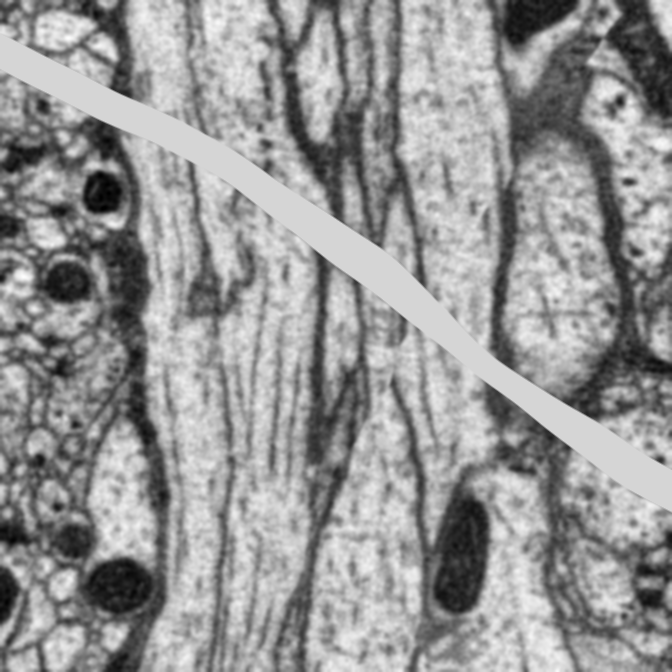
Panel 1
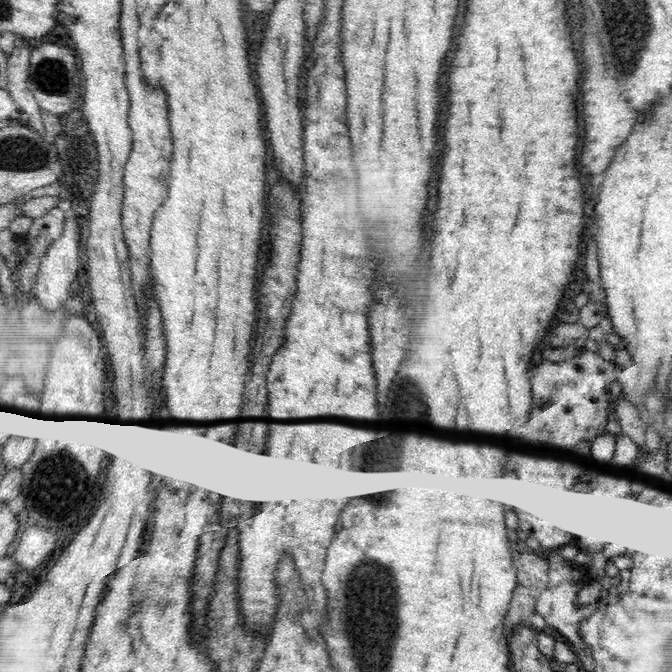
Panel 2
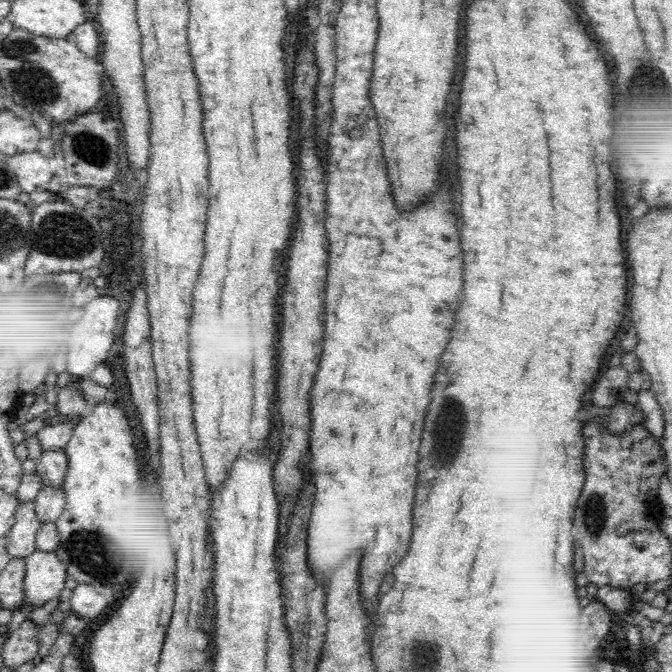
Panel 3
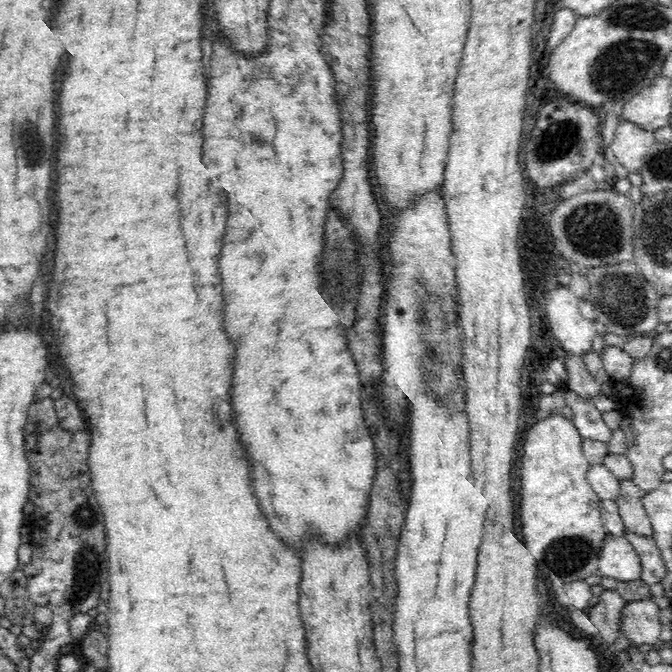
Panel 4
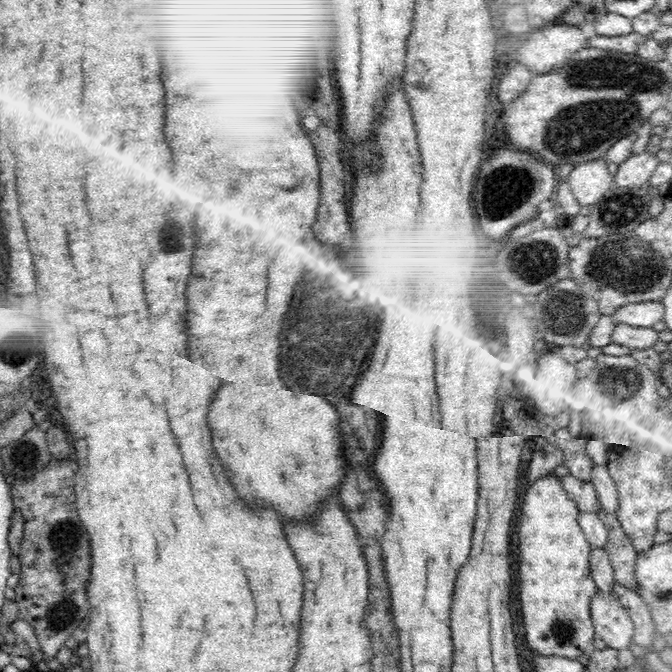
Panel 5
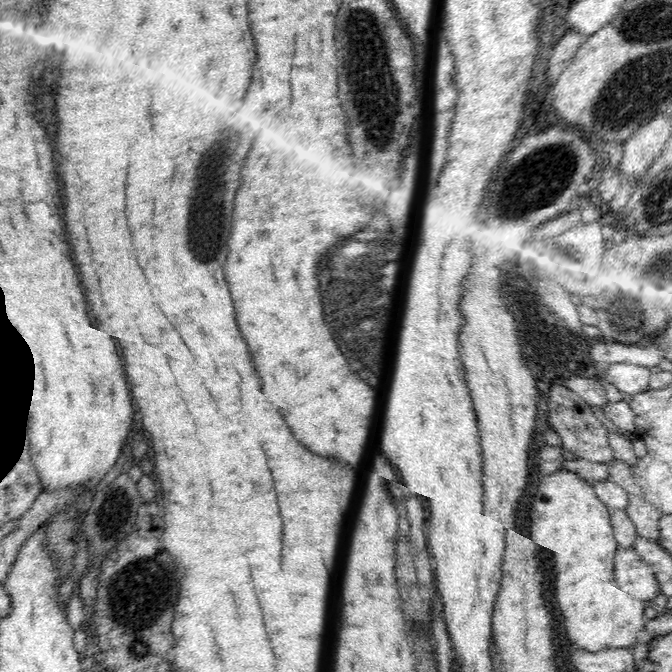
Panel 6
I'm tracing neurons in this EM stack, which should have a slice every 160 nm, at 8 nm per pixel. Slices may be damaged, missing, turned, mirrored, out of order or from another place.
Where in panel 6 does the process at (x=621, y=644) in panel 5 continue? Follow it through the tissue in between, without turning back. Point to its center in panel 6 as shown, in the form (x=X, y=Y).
(x=635, y=578)

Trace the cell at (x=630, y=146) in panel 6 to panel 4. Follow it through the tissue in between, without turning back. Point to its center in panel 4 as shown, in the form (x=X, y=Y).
(x=630, y=147)

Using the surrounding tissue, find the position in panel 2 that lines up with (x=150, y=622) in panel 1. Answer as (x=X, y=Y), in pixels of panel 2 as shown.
(x=72, y=529)

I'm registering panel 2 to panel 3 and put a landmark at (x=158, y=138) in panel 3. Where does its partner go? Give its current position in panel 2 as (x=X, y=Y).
(x=122, y=72)

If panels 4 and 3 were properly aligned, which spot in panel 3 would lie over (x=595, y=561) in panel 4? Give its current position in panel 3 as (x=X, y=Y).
(x=75, y=568)

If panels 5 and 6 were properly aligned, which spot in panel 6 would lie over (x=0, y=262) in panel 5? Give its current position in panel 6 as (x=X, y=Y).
(x=79, y=285)

